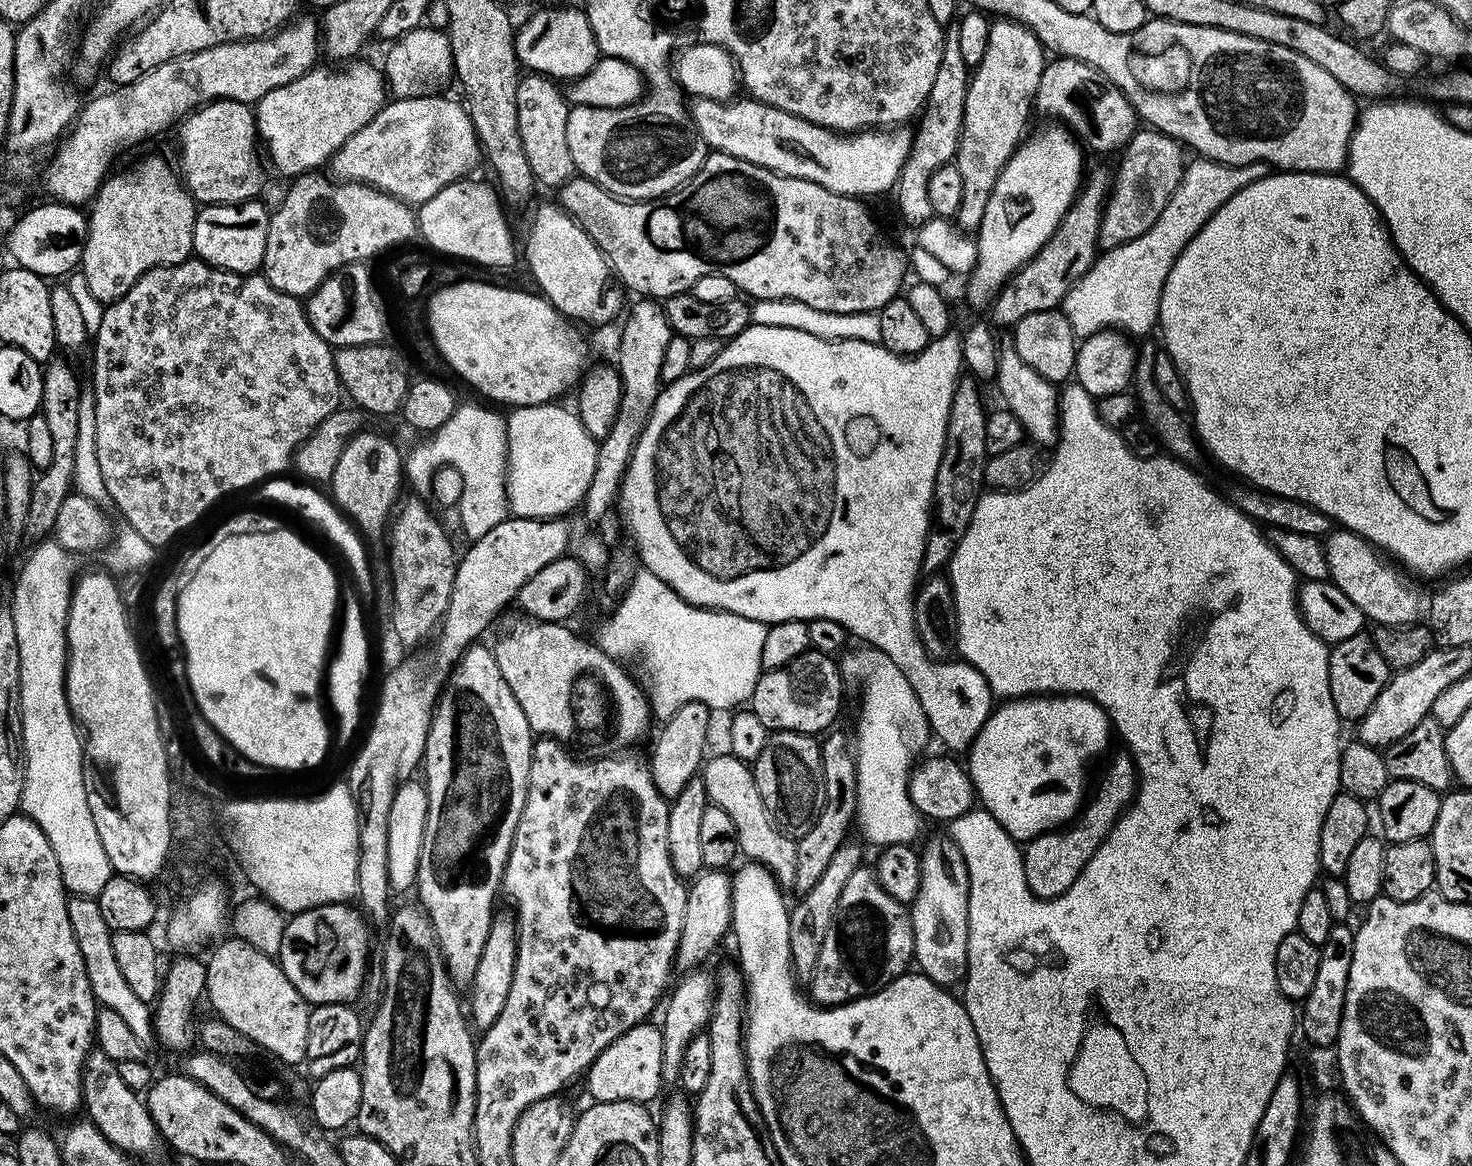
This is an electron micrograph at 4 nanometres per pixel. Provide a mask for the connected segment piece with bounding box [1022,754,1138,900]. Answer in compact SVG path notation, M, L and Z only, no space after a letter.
M1123 755L1107 757L1108 765L1100 772L1100 785L1097 786L1096 793L1093 796L1091 793L1090 799L1075 820L1054 832L1044 832L1023 845L1026 886L1030 886L1030 890L1039 900L1053 900L1066 894L1066 890L1074 886L1086 862L1090 862L1098 846L1108 837L1117 820L1128 811L1135 800L1138 787L1136 763L1131 755Z

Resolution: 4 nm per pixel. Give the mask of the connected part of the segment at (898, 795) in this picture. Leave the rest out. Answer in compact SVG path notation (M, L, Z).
M867 646L856 647L860 648L854 649L853 652L845 651L838 660L841 673L849 681L861 680L864 683L864 689L860 692L860 713L856 716L856 732L854 731L856 750L856 815L854 820L858 826L860 823L861 834L870 843L876 844L875 846L912 844L915 836L920 832L922 817L908 796L907 783L896 784L896 756L908 756L911 752L919 750L920 740L908 729L908 724L923 725L924 713L914 710L914 705L917 703L916 695L910 682L906 682L906 674L902 674L902 670L898 670L898 666L894 666L894 662L890 662L890 658L882 654L882 650Z

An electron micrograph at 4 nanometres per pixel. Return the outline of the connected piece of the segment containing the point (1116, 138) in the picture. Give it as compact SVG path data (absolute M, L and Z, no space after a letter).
M1052 58L1045 63L1034 108L1044 116L1053 116L1056 119L1053 121L1061 125L1076 124L1074 132L1081 145L1085 149L1093 148L1096 152L1115 153L1123 149L1138 131L1138 117L1126 94L1122 94L1122 90L1114 86L1106 74L1081 60Z

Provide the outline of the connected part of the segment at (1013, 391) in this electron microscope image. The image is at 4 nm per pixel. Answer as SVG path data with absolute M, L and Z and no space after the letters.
M1001 335L998 340L998 366L996 367L995 387L1000 387L1004 395L1003 403L1022 422L1025 437L1031 443L1041 446L1055 445L1060 431L1060 398L1057 385L1051 384L1038 370L1026 366L1018 350L1012 344L1011 335Z

